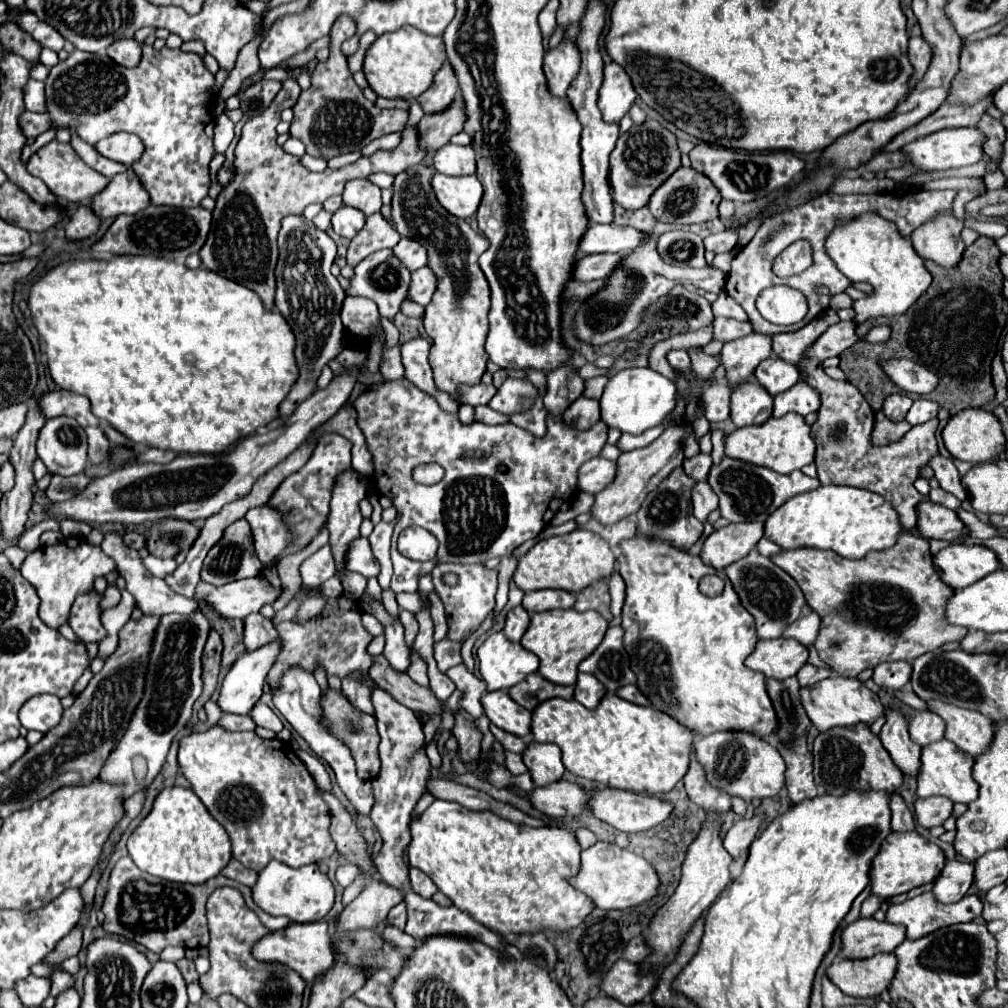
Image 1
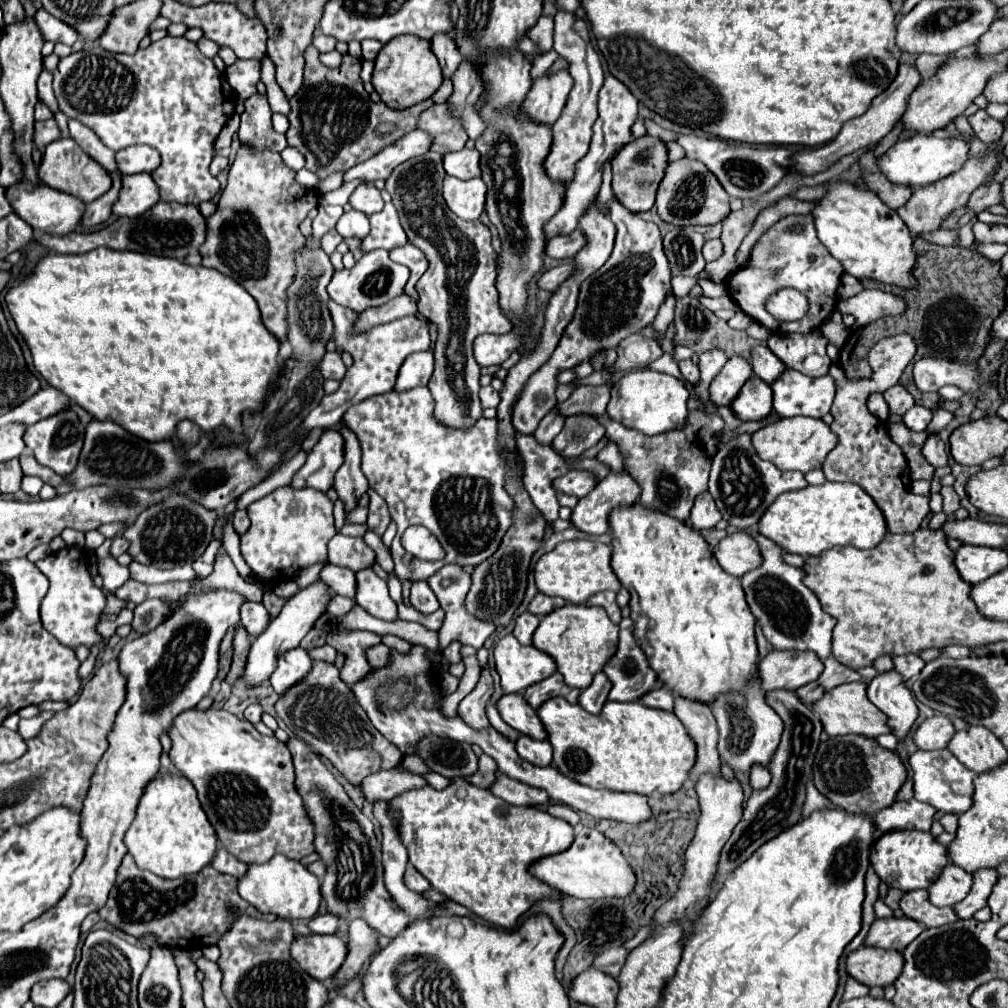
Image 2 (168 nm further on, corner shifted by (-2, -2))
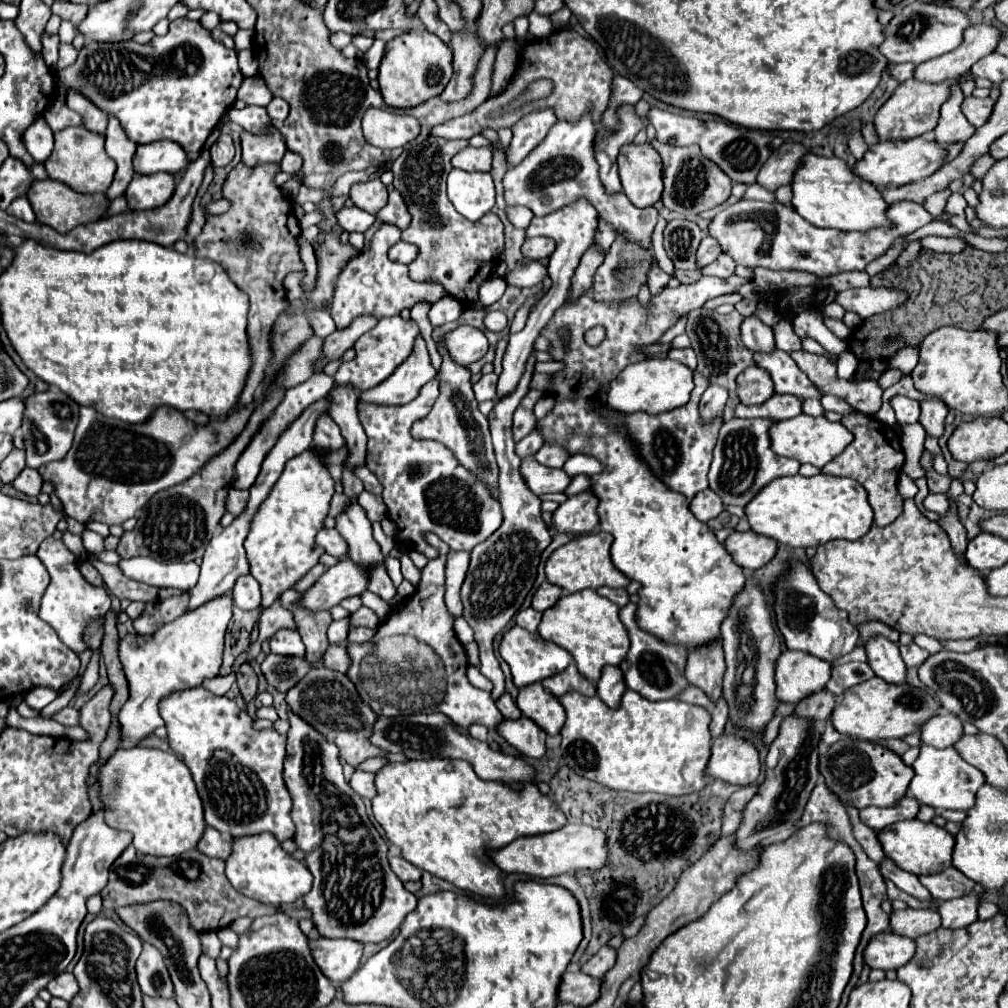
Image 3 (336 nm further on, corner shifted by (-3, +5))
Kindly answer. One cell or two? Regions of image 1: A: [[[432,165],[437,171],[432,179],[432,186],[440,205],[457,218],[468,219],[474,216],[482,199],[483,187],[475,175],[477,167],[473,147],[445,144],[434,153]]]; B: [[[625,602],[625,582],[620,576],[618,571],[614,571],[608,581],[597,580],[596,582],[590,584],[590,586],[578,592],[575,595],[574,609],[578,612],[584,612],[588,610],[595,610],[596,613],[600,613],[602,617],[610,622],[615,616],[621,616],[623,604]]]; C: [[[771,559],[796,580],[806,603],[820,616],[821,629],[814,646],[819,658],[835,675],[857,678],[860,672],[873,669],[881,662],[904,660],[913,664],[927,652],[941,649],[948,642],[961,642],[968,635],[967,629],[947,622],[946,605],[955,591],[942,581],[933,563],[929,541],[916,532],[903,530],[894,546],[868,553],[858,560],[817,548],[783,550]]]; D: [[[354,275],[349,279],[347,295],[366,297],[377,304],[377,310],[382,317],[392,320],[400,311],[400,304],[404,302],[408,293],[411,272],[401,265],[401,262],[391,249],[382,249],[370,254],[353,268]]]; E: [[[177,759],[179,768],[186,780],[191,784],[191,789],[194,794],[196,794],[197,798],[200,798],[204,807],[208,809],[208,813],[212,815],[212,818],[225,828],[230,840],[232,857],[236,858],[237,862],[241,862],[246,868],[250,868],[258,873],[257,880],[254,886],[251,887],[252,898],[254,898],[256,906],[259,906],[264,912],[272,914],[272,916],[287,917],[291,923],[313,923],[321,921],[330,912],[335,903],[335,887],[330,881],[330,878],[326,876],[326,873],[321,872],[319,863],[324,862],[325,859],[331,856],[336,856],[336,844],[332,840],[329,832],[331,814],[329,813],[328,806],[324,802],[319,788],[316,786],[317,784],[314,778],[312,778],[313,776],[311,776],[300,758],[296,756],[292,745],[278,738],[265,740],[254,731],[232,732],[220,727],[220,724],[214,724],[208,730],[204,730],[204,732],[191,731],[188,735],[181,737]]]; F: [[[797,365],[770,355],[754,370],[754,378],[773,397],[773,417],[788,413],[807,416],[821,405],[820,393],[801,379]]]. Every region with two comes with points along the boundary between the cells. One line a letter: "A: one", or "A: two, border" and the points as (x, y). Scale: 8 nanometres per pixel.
A: two, border (437, 173), (441, 172), (455, 176), (474, 174)
B: two, border (608, 581), (609, 609), (613, 616)
C: one
D: one
E: two, border (318, 863), (307, 863), (300, 867), (291, 867), (286, 863), (273, 859), (257, 872)
F: two, border (800, 379), (786, 389), (773, 397)

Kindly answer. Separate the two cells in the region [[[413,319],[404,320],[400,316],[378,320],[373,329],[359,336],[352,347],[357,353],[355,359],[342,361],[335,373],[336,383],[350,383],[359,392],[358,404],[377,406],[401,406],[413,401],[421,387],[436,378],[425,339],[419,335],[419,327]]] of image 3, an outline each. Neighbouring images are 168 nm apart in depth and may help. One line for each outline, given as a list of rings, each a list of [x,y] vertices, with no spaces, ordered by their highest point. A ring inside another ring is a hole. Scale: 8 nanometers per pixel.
[[[400,316],[385,317],[378,320],[373,329],[367,330],[367,333],[359,336],[352,347],[357,353],[355,359],[351,361],[342,361],[341,366],[335,373],[336,383],[350,383],[360,393],[366,389],[371,389],[375,385],[380,385],[381,381],[386,381],[395,369],[407,360],[414,348],[414,341],[419,335],[419,327],[413,319],[404,320]]]
[[[415,338],[413,351],[407,360],[386,381],[361,391],[358,404],[401,406],[413,401],[421,387],[438,375],[429,357],[425,339]]]

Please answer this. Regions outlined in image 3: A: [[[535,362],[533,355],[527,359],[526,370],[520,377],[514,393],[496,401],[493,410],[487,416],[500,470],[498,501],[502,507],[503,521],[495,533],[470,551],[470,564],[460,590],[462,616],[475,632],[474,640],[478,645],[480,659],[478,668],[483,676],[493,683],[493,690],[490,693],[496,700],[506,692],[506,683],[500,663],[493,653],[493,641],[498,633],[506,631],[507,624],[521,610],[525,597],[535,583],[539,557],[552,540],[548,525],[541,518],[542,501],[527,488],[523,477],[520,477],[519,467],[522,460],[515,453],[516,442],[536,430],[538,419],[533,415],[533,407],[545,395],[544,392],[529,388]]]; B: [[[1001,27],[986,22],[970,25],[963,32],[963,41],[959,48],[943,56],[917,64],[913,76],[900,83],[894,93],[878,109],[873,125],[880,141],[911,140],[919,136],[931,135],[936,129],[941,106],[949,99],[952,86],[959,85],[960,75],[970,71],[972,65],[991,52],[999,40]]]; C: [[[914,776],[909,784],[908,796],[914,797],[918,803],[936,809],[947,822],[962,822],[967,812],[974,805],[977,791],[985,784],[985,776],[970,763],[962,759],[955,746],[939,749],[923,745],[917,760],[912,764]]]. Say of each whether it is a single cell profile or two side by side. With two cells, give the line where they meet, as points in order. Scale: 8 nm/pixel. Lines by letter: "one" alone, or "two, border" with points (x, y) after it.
A: two, border (530, 389), (522, 397), (514, 410), (511, 435), (515, 442)
B: two, border (911, 78), (921, 80), (924, 83), (938, 83), (943, 80), (958, 78)
C: two, border (936, 810), (947, 808), (965, 811)

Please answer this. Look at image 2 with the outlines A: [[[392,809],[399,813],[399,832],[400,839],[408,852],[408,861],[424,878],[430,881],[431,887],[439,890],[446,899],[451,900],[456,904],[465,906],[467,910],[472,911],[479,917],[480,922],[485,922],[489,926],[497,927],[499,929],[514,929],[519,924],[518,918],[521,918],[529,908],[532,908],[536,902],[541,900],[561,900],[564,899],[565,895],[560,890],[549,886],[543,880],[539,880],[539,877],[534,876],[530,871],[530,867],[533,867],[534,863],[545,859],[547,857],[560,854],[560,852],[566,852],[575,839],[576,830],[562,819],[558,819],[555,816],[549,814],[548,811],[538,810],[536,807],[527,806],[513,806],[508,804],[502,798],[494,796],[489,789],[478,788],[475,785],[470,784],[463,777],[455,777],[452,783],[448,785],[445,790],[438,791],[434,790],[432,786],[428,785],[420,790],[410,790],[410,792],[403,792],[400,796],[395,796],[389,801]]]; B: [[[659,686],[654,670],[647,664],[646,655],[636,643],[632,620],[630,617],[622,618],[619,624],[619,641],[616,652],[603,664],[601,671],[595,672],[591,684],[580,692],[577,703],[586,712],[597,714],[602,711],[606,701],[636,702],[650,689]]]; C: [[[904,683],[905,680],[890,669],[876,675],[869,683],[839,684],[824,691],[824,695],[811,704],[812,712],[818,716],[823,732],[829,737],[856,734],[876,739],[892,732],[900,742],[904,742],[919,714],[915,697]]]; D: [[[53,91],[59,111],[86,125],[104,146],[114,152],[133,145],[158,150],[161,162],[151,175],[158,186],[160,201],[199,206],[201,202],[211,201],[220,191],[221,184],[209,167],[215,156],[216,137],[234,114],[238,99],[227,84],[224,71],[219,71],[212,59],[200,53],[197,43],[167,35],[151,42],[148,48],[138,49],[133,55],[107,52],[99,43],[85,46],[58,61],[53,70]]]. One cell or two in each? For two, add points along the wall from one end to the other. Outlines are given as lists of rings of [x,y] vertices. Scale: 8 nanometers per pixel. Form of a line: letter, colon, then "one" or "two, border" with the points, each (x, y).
A: one
B: two, border (601, 670), (610, 683), (610, 689), (606, 694), (607, 700)
C: two, border (867, 683), (867, 697), (885, 717), (885, 723), (891, 731)
D: one

